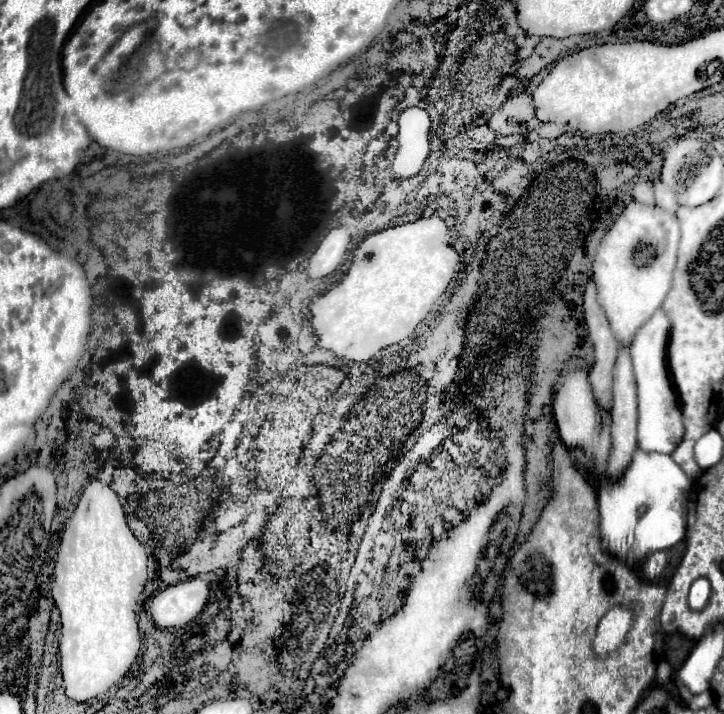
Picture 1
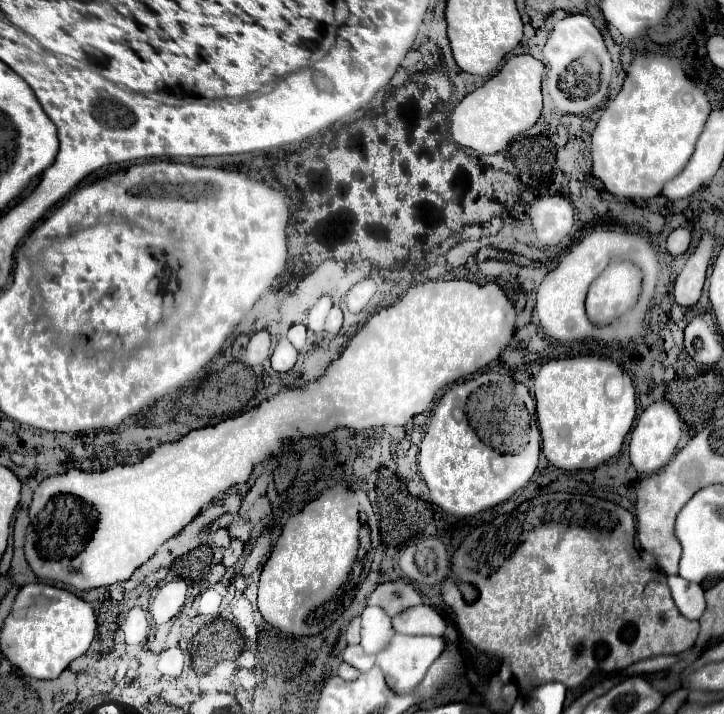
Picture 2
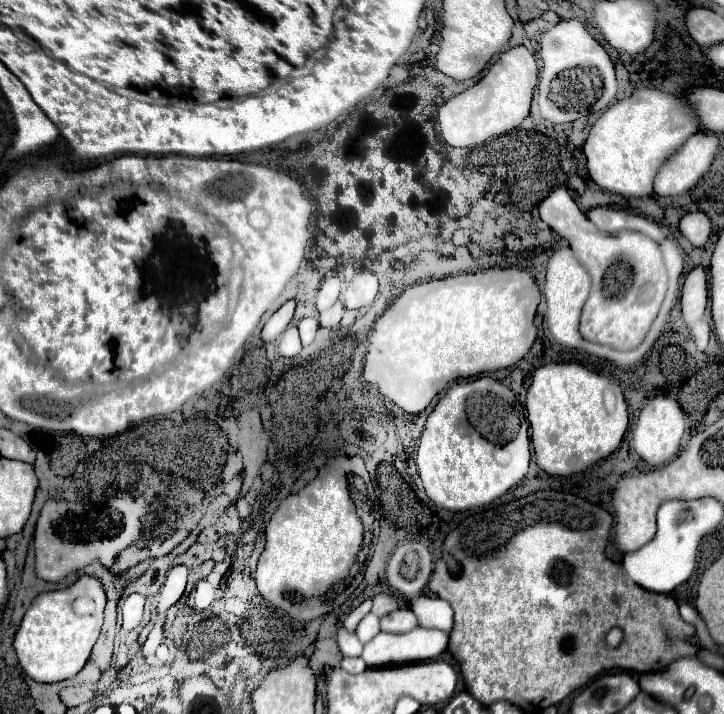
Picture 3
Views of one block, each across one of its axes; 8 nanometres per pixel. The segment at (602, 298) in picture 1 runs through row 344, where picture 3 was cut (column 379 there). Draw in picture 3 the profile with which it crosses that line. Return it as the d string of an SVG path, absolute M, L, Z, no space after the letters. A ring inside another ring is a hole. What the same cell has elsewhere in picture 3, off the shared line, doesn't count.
M366 614L356 628L356 634L358 634L360 642L364 642L364 644L370 642L378 632L380 632L380 618L374 614Z

